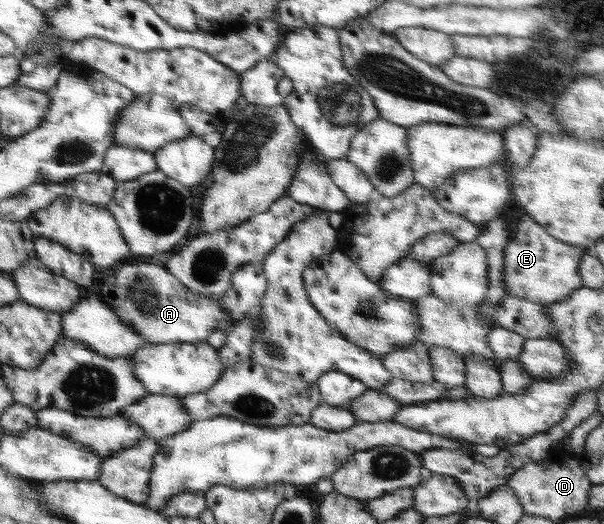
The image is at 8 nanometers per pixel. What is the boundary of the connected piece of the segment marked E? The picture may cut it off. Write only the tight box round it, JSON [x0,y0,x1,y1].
[505,214,588,304]

